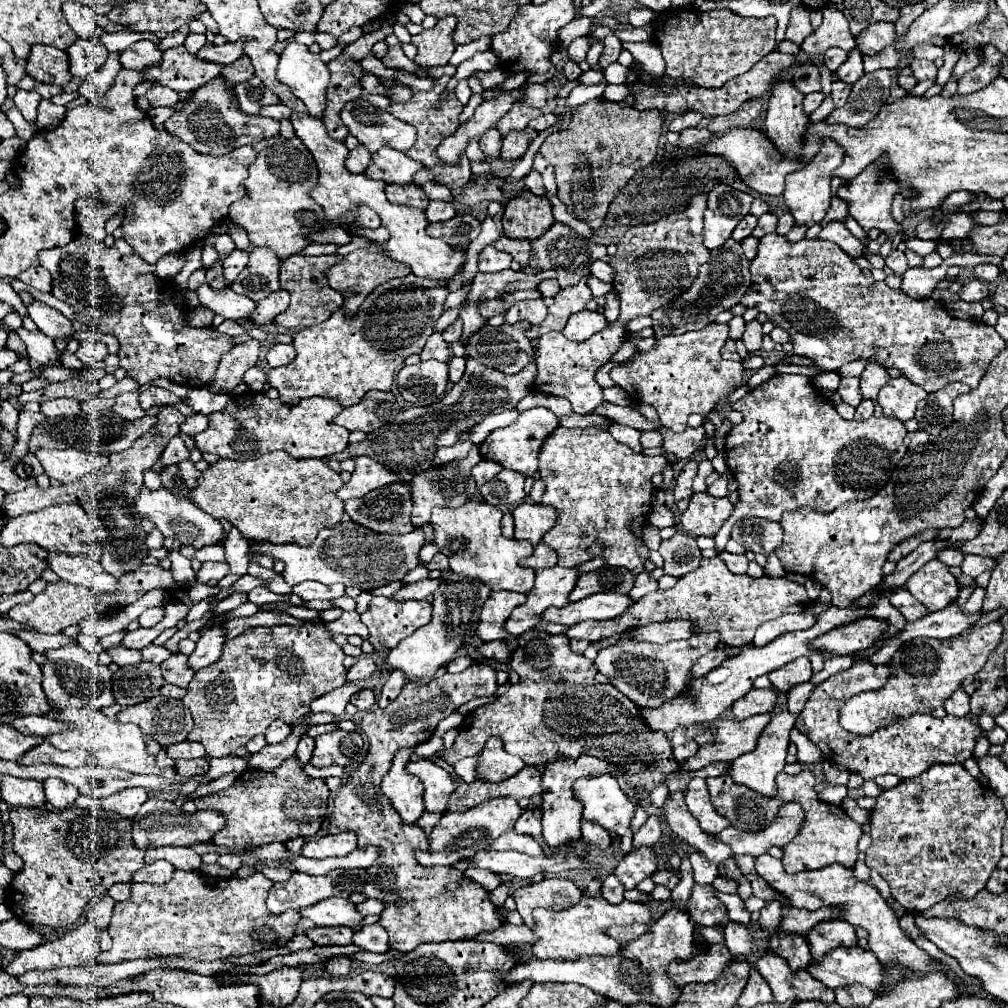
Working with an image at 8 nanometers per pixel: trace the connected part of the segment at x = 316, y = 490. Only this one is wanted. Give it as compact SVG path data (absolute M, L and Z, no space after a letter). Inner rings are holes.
M271 451L251 461L231 461L221 459L217 465L211 465L209 471L201 473L201 481L197 483L197 489L193 491L193 501L199 509L213 515L215 519L227 519L231 525L239 527L245 539L249 541L269 541L269 543L299 543L307 545L311 543L319 529L333 527L341 521L343 515L343 501L335 497L337 489L343 487L343 481L339 473L327 467L321 459L293 459L285 451Z

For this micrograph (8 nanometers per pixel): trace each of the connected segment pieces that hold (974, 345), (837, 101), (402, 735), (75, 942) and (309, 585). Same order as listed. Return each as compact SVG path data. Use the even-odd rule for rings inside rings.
M769 233L765 237L759 239L759 249L757 249L757 255L755 259L751 261L751 285L747 289L747 293L741 297L741 305L745 309L757 309L761 313L765 313L769 317L769 321L775 325L775 327L781 327L789 333L789 339L793 343L793 353L795 355L801 355L801 357L807 357L811 359L817 367L821 367L823 371L837 371L839 367L851 363L851 361L859 361L859 359L865 359L865 361L875 361L883 367L895 367L899 369L909 381L913 381L915 385L921 385L927 393L935 393L939 389L943 389L945 385L953 383L953 381L961 381L961 383L967 383L971 389L975 389L983 377L983 373L987 371L989 363L993 361L993 357L997 357L1003 349L1005 349L1005 341L997 335L997 331L989 325L985 325L983 321L975 321L975 319L959 319L959 317L953 317L947 307L941 303L941 301L935 301L935 299L913 299L909 297L903 289L891 289L885 281L875 281L873 277L865 277L861 273L861 269L855 265L855 261L845 255L845 251L839 247L839 245L833 245L829 241L821 241L821 239L803 239L803 241L797 241L797 243L791 243L787 241L785 235L779 235L779 233Z
M833 81L831 99L833 99L833 105L835 105L835 107L843 107L843 105L845 105L847 95L849 95L849 89L851 89L851 85L845 85L843 81Z
M481 663L481 665L465 669L463 673L455 673L455 675L445 673L441 677L433 679L429 685L417 685L417 683L409 681L409 683L403 685L399 697L389 707L373 709L361 719L361 729L369 737L369 755L351 773L349 781L343 781L339 793L333 801L335 809L333 809L333 815L331 815L329 833L353 831L353 833L357 833L359 847L375 845L375 847L383 849L381 861L377 861L377 865L371 865L367 869L369 879L367 879L367 885L365 885L365 897L379 899L385 905L377 925L381 925L389 933L389 949L407 953L409 949L415 949L421 943L441 943L441 941L449 941L449 939L475 939L477 935L491 933L491 931L495 931L503 925L503 921L499 919L499 907L491 903L489 891L483 889L481 885L477 885L475 881L467 879L461 869L455 869L455 867L423 867L423 865L417 863L415 851L421 849L421 845L429 845L427 835L415 823L405 825L401 821L401 817L397 817L397 813L393 813L393 809L389 809L389 801L385 801L385 797L381 797L381 789L379 789L381 779L389 771L397 751L409 749L409 747L415 747L415 745L427 741L433 735L437 723L441 719L445 719L447 715L451 715L459 705L463 705L463 703L467 703L475 697L493 695L497 691L497 687L499 685L497 685L497 679L495 679L495 669ZM449 883L459 883L459 887L457 889L447 889Z
M105 895L97 905L95 905L95 913L97 913L97 921L87 921L85 925L69 931L67 935L63 935L61 939L53 941L53 943L43 943L41 947L37 949L29 949L29 951L21 951L7 967L5 971L13 977L19 977L21 973L25 971L31 971L31 969L55 969L55 967L81 967L81 965L89 965L97 959L97 955L101 953L99 949L99 939L97 939L97 931L99 929L105 929L109 925L109 919L113 915L113 907L115 907L115 901Z
M305 581L301 585L293 587L293 593L303 597L305 601L313 601L313 599L337 599L345 595L345 585L335 583L335 585L323 585L317 581Z

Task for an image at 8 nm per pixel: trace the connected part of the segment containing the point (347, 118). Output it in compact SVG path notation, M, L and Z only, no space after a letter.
M363 93L361 97L357 97L357 99L353 99L353 101L349 101L345 105L345 109L341 111L341 119L349 127L351 135L357 137L359 143L363 143L371 153L377 153L381 147L391 147L391 149L397 149L397 151L407 151L415 143L415 129L405 125L403 121L395 119L389 113L389 107L391 107L391 103L389 103L387 97Z

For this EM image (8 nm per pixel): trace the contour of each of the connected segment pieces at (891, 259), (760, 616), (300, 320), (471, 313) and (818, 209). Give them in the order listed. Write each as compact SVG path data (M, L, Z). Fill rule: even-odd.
M893 249L893 251L891 251L891 255L889 255L889 257L885 257L885 265L887 265L893 273L897 273L897 275L903 275L903 273L909 269L905 253L903 253L903 251L899 251L899 249Z
M719 557L703 559L699 569L687 573L677 581L675 587L667 591L653 591L633 603L621 617L613 617L609 621L581 621L565 631L569 639L587 639L591 643L619 635L627 629L657 623L657 621L671 621L671 619L693 619L701 621L701 629L697 631L719 631L721 643L735 647L753 641L755 629L771 619L777 619L785 613L801 613L809 605L809 597L805 587L793 583L789 579L773 579L773 577L759 577L751 579L747 575L733 575Z
M337 253L327 257L307 257L307 255L287 257L281 265L281 287L289 291L291 303L283 313L279 313L273 319L273 325L285 327L285 329L297 329L297 327L311 327L327 321L343 305L343 295L331 289L327 281L327 271L341 261L343 261L343 255L337 255Z
M471 305L471 307L463 309L459 317L463 319L463 337L461 337L461 341L463 341L463 345L467 345L471 335L477 333L485 325L485 319L477 313L477 305Z
M823 137L821 139L821 147L817 151L817 155L799 171L789 173L787 177L787 187L785 187L785 205L789 207L789 211L795 217L797 225L815 225L819 223L827 209L829 209L829 201L831 201L831 177L833 171L843 163L843 149L839 143L835 143L831 137Z

